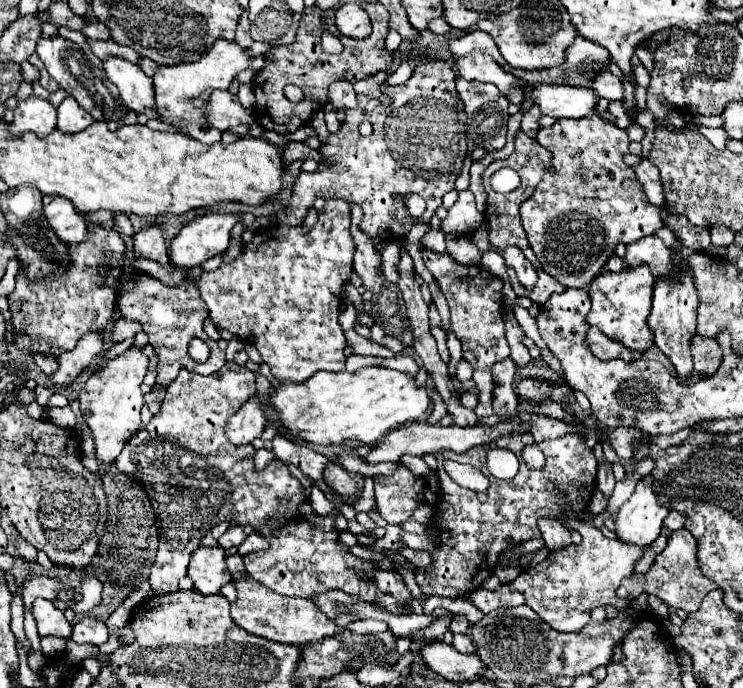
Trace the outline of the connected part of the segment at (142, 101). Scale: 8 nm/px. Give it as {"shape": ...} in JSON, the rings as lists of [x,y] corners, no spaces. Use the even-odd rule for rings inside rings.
{"shape":[[[109,56],[103,60],[103,70],[107,78],[119,88],[121,100],[135,112],[143,112],[147,118],[157,118],[153,102],[153,82],[137,66],[119,56]]]}

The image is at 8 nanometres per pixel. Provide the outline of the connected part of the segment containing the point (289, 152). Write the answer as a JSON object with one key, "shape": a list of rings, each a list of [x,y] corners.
{"shape":[[[287,142],[287,146],[283,148],[283,162],[285,162],[285,166],[289,166],[295,160],[305,160],[305,158],[311,158],[311,160],[317,160],[317,162],[323,160],[323,156],[317,150],[311,150],[303,142]]]}

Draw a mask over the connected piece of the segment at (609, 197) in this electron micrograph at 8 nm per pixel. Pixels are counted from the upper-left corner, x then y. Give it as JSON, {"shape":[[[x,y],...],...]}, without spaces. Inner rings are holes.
{"shape":[[[597,114],[579,120],[555,120],[553,126],[539,130],[537,140],[553,154],[553,170],[543,176],[533,196],[521,204],[521,224],[543,270],[555,276],[565,288],[583,288],[603,270],[617,242],[629,244],[663,228],[661,208],[651,206],[647,198],[635,190],[635,182],[631,182],[631,168],[623,162],[623,154],[629,146],[625,130],[601,122]],[[579,172],[583,178],[577,178]]]}

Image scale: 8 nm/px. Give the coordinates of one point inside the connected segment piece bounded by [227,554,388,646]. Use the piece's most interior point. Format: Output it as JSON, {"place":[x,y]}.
{"place":[258,609]}

